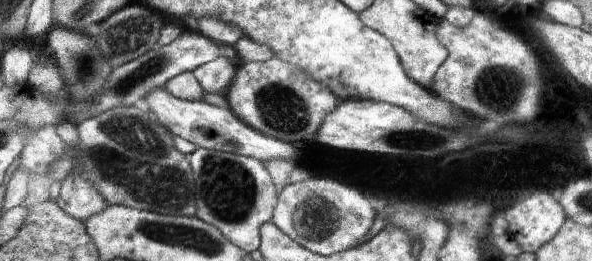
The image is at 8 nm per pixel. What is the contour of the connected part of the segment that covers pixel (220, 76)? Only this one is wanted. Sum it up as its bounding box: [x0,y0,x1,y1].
[193,57,237,95]

